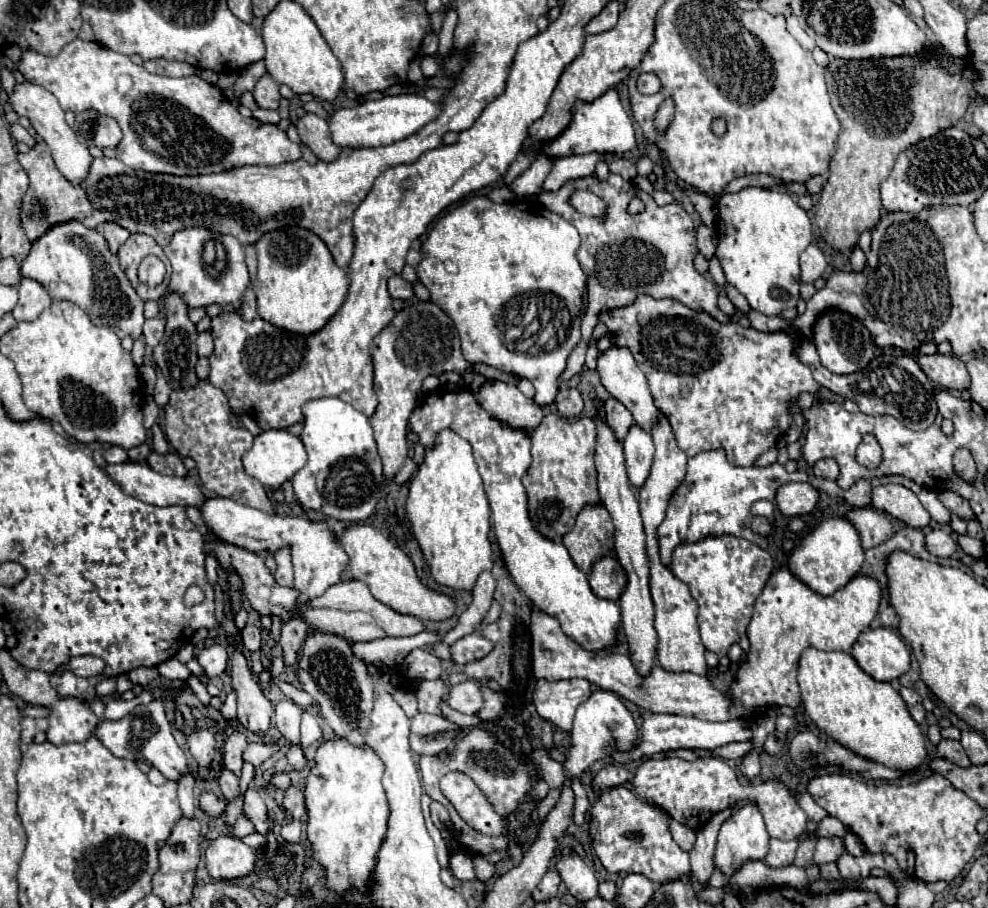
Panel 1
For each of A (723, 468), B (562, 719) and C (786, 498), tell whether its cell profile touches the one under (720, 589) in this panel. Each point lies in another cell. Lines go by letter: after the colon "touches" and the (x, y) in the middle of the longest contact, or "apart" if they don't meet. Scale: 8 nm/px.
A: touches (715, 536)
B: apart
C: apart

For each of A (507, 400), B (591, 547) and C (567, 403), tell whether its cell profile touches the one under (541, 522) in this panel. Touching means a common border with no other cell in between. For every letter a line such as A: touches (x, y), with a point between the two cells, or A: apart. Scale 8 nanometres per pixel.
A: touches (539, 423)
B: touches (575, 519)
C: touches (564, 416)

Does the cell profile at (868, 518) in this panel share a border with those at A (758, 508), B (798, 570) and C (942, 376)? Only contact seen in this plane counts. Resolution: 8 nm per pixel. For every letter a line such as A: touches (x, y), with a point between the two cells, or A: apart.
A: apart
B: touches (855, 530)
C: apart

